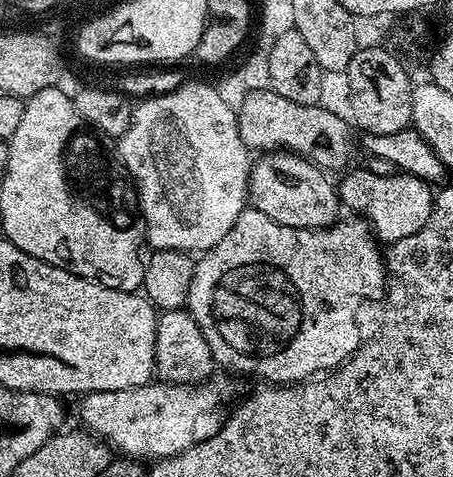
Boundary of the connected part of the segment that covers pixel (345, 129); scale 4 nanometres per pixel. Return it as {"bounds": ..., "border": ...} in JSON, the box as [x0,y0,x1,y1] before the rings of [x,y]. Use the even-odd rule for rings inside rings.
{"bounds":[237,88,353,171],"border":[[[271,88],[249,91],[237,110],[238,135],[248,150],[288,150],[309,159],[326,171],[344,165],[353,145],[350,122],[344,117],[323,109],[322,104],[300,105],[289,98],[281,97]]]}

